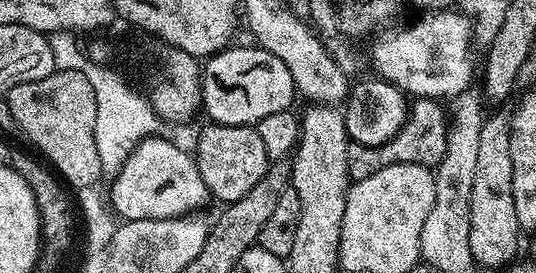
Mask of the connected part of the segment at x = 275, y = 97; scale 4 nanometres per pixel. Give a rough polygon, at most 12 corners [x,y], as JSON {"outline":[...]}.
{"outline":[[228,46],[201,70],[202,111],[252,127],[297,98],[288,66]]}

